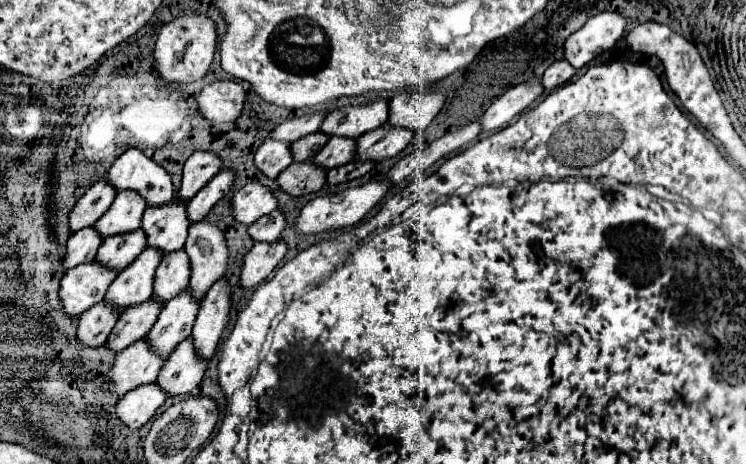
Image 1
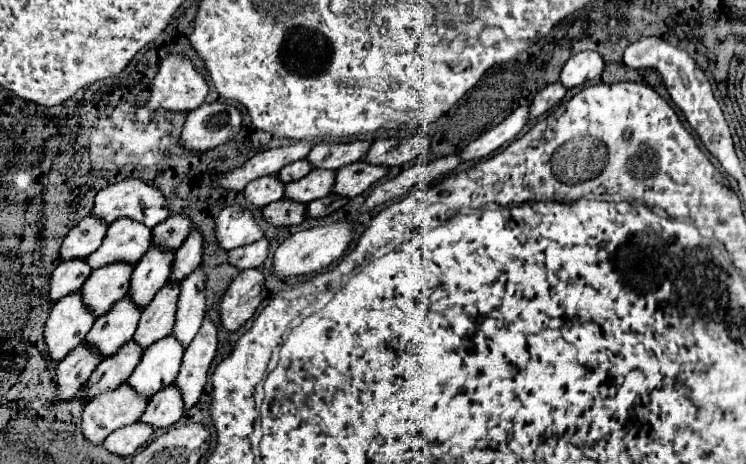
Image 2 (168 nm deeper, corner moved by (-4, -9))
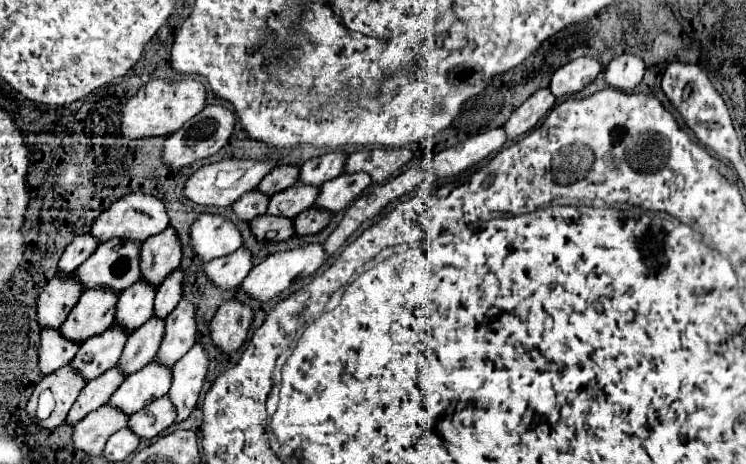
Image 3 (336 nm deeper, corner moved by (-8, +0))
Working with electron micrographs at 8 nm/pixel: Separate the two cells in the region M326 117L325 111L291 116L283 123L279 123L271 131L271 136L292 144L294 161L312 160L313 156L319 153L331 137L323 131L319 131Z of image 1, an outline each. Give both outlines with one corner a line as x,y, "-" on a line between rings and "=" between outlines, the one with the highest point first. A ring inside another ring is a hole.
325,111
308,113
301,116
291,116
283,123
279,123
279,125
271,131
271,136
274,139
292,144
297,139
305,137
305,135
311,135
319,131
326,117
327,113
325,113
=
316,131
314,134
305,135
305,137
297,139
292,143
294,161
312,160
313,156
317,155
320,149
328,143
330,137
323,131

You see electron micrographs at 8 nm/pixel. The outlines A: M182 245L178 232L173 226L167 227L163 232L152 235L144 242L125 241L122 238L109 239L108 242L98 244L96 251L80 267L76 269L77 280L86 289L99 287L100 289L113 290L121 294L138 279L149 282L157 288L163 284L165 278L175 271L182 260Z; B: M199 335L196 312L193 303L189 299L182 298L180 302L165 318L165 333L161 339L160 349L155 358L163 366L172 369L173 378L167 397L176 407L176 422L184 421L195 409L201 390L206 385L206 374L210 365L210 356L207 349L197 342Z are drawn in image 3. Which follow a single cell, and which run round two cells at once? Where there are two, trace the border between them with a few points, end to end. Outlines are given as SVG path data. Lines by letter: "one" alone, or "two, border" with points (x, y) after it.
A: two, border (141, 242), (139, 252), (141, 278)
B: two, border (196, 341), (183, 355), (170, 367)

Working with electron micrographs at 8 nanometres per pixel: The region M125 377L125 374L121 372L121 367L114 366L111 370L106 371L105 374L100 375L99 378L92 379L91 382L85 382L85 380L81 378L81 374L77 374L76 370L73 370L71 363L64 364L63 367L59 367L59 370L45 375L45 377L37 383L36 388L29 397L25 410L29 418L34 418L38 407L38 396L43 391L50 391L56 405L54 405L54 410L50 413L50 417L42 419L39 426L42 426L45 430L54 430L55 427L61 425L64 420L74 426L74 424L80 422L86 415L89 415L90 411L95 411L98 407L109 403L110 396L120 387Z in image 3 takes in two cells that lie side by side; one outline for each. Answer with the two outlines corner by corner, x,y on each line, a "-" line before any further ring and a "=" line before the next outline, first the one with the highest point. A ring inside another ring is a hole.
71,363
64,364
63,367
59,367
59,370
45,375
37,383
36,388
29,397
25,410
29,418
34,418
38,407
38,396
43,391
50,391
56,405
54,405
54,410
50,413
50,417
42,419
39,426
42,426
45,430
54,430
55,427
58,427
66,420
66,416
68,416
68,412
74,405
79,391
85,386
85,380
81,378
81,374
77,374
76,370
73,370
=
114,366
99,378
86,382
86,386
79,391
74,405
68,412
66,422
74,426
89,415
90,411
95,411
98,407
109,403
110,396
120,387
125,377
125,374
121,372
121,367

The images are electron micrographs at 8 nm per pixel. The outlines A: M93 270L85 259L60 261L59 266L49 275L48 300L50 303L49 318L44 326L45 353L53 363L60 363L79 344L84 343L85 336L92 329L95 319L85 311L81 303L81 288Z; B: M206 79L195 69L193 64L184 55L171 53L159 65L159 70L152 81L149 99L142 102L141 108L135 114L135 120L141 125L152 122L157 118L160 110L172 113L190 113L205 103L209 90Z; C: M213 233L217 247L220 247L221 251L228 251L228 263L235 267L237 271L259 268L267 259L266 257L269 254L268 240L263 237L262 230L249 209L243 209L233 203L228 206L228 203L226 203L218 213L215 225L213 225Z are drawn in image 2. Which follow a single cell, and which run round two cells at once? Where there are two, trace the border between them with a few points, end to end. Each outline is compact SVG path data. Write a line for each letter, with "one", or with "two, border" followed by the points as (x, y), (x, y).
A: two, border (80, 291), (66, 295), (50, 306)
B: one
C: two, border (262, 238), (245, 245), (228, 251)

